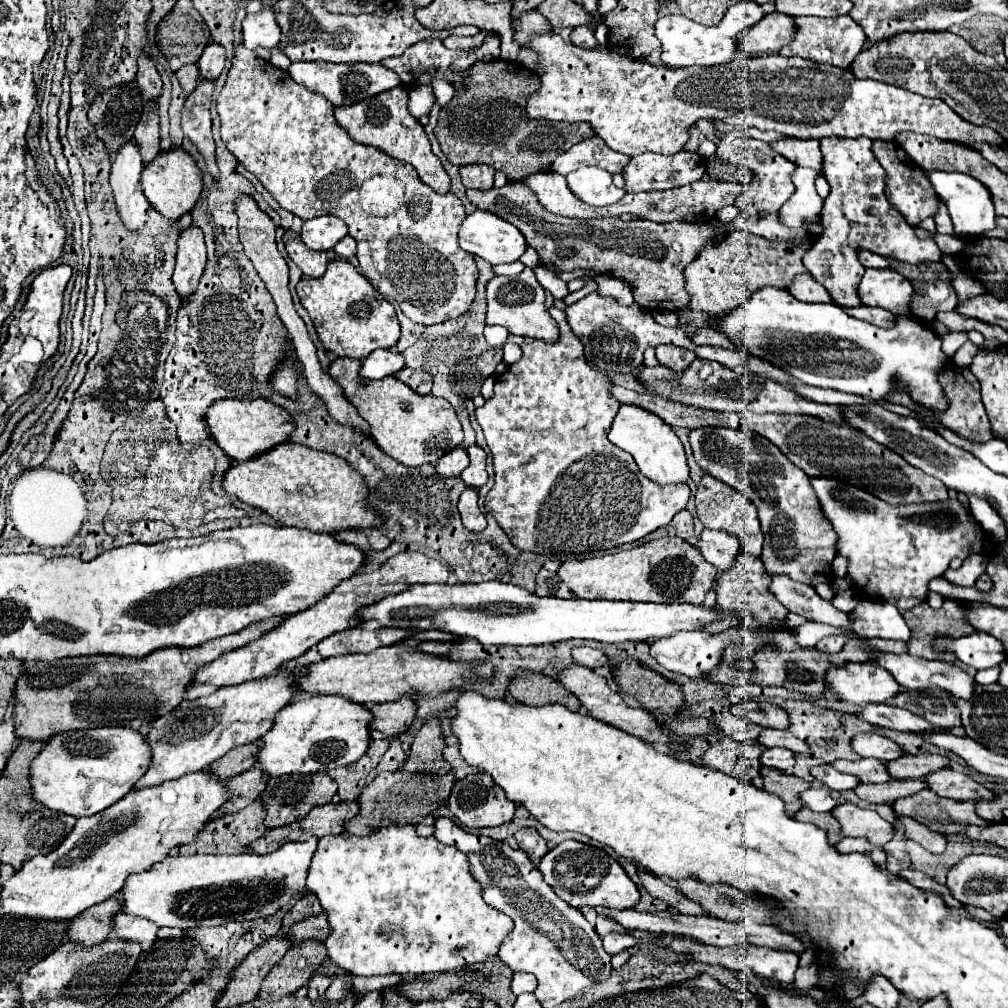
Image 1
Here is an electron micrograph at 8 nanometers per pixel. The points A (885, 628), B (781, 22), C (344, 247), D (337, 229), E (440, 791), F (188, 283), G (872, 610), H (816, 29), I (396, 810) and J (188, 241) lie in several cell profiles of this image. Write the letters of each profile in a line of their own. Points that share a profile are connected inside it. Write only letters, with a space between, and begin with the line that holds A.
A G
B
C
D
E I
F J
H

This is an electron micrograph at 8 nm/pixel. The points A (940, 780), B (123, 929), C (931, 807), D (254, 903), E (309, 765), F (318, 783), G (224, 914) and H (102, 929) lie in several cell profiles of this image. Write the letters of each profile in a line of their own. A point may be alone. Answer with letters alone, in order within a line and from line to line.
A
B
C
D G
E
F
H

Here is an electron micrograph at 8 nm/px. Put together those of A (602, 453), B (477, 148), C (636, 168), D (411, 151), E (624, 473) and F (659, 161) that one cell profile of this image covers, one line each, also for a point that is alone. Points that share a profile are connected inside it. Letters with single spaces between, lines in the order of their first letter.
A E
B
C F
D

